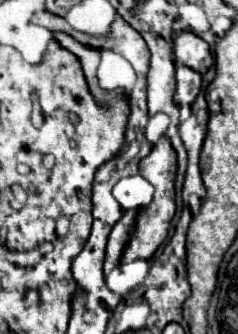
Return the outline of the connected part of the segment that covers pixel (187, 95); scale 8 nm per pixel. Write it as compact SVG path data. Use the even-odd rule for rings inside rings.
M178 67L176 69L176 91L174 91L174 103L178 107L182 105L192 105L194 99L200 93L200 81L202 75L188 69L188 67Z

